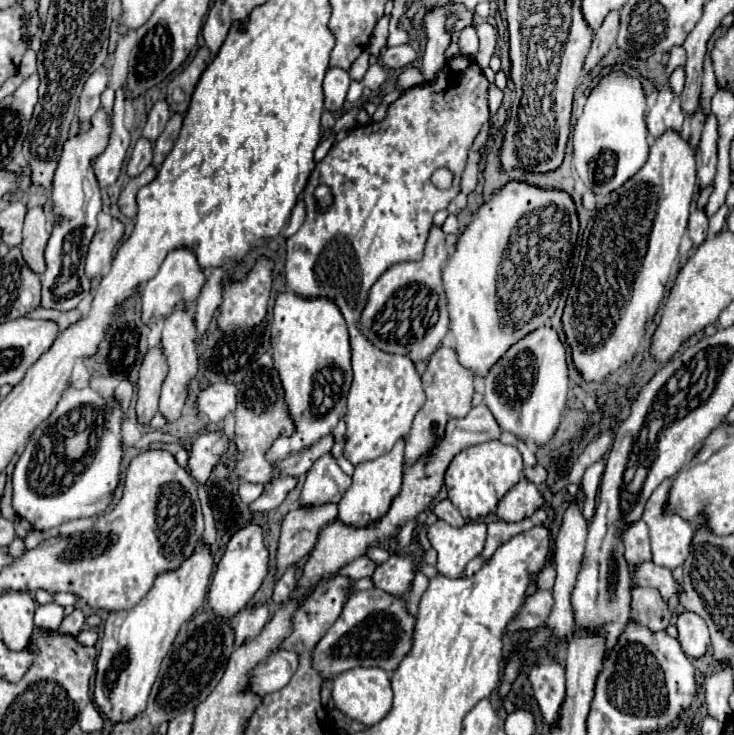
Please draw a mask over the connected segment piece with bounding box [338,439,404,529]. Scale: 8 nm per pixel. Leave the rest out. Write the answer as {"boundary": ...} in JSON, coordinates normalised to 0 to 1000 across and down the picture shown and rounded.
{"boundary":[[[545,597],[534,614],[523,616],[520,622],[488,633],[480,646],[480,663],[469,671],[460,684],[460,706],[480,717],[504,717],[515,712],[531,693],[531,684],[545,671],[548,663],[548,644],[550,644],[550,600]]]}

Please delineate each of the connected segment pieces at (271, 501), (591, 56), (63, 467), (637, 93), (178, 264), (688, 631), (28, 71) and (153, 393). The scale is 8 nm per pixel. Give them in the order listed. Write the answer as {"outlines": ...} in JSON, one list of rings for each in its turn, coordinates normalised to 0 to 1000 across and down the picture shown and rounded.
{"outlines":[[[[376,649],[373,654],[362,657],[360,671],[349,682],[343,682],[338,690],[341,690],[343,698],[371,695],[371,693],[376,693],[387,682],[390,671],[395,665],[401,665],[401,663],[403,663],[403,652],[401,649]]],[[[834,15],[828,18],[828,23],[823,26],[820,37],[809,45],[809,56],[807,56],[807,64],[804,64],[804,72],[798,78],[798,88],[796,88],[796,97],[798,102],[807,99],[807,94],[820,83],[820,78],[831,69],[831,64],[837,61],[839,56],[839,48],[842,48],[842,31],[845,31],[845,18],[842,15]]],[[[93,524],[71,565],[44,589],[16,644],[16,660],[19,660],[16,690],[27,703],[33,703],[44,714],[44,720],[60,722],[98,706],[128,703],[144,695],[144,690],[153,682],[155,665],[163,654],[163,627],[166,627],[166,611],[163,611],[166,597],[161,581],[163,570],[166,570],[166,556],[153,540],[139,543],[123,527],[104,529]]],[[[845,97],[820,105],[804,124],[796,154],[782,173],[782,227],[812,268],[823,268],[847,254],[880,222],[883,178],[877,146],[880,132],[872,110]]],[[[237,339],[234,344],[229,344],[215,371],[199,385],[193,396],[193,439],[207,442],[215,434],[226,434],[240,423],[245,412],[251,415],[251,423],[262,423],[278,385],[281,374],[272,361],[267,361],[267,347],[256,344],[256,339]]],[[[932,831],[924,837],[921,853],[924,853],[924,872],[932,888],[943,897],[959,894],[967,878],[967,864],[965,864],[965,853],[959,850],[959,842],[948,834]]],[[[40,65],[25,91],[26,101],[33,106],[40,106],[50,95],[50,73]]],[[[218,472],[204,475],[196,486],[196,497],[191,499],[188,516],[188,548],[185,548],[185,567],[191,578],[204,578],[207,567],[215,559],[218,529],[229,499],[223,497],[223,480]]]]}

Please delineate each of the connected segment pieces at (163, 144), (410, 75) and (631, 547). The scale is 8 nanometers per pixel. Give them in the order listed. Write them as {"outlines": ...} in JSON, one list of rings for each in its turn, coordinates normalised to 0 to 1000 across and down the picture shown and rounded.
{"outlines":[[[[240,154],[232,159],[223,181],[215,186],[215,192],[210,195],[210,219],[207,224],[215,230],[221,224],[221,219],[226,216],[226,211],[234,205],[240,189],[243,189],[243,181],[245,181],[245,173],[248,173],[248,156]]],[[[559,91],[542,105],[542,121],[559,121],[575,110],[578,110],[578,102],[567,91]]],[[[869,709],[866,714],[861,714],[861,720],[856,720],[856,725],[850,725],[850,741],[853,741],[853,763],[861,771],[888,763],[883,717],[877,709]]]]}

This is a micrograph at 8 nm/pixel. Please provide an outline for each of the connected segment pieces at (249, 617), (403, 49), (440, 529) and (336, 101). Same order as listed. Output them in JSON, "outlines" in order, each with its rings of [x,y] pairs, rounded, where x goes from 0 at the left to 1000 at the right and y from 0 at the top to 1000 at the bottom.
{"outlines":[[[[360,823],[349,826],[349,831],[327,834],[324,848],[319,853],[319,880],[327,880],[335,872],[349,869],[360,856],[360,850],[365,848],[365,842],[368,842],[368,834],[365,834],[365,826]]],[[[545,61],[545,64],[529,64],[518,75],[518,86],[531,94],[548,94],[548,91],[564,86],[567,78],[569,78],[569,72],[559,61]]],[[[594,709],[580,722],[586,741],[597,750],[594,774],[608,785],[632,785],[638,763],[651,758],[659,747],[662,712],[640,709],[632,717],[616,717],[608,709]]],[[[447,94],[439,121],[441,121],[441,148],[455,154],[463,151],[469,137],[471,137],[471,127],[474,127],[474,116],[477,116],[477,105],[474,97],[469,94]]]]}

